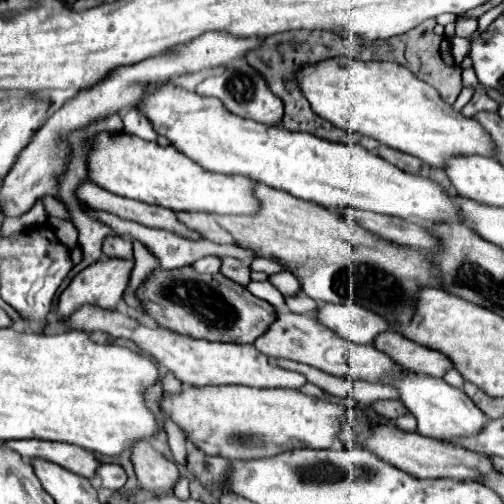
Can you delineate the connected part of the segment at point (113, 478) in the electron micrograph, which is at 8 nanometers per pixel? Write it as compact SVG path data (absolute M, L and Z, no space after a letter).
M102 464L98 470L98 476L102 480L102 486L108 490L120 490L128 480L124 468L118 464Z

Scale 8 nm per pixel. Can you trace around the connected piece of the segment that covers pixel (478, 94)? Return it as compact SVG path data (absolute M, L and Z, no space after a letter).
M478 86L478 88L474 90L474 96L472 96L472 100L464 106L462 114L470 118L470 116L474 116L474 114L480 112L480 110L488 110L488 112L496 112L496 110L498 110L498 102L494 102L494 100L486 94L486 90L484 90L482 86Z

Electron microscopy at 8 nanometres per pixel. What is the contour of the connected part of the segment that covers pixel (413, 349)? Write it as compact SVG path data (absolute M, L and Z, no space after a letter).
M392 330L382 332L380 338L374 340L374 346L380 352L388 354L404 370L410 370L416 374L442 378L454 366L452 360L448 356L444 356L442 352L416 344Z

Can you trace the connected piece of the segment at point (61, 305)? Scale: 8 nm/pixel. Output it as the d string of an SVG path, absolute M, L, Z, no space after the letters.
M102 258L88 268L84 268L80 274L72 278L68 288L60 294L58 298L58 318L68 318L76 308L84 304L96 304L102 308L114 310L118 300L124 296L128 282L130 282L130 272L134 268L134 260L122 260L122 258Z

